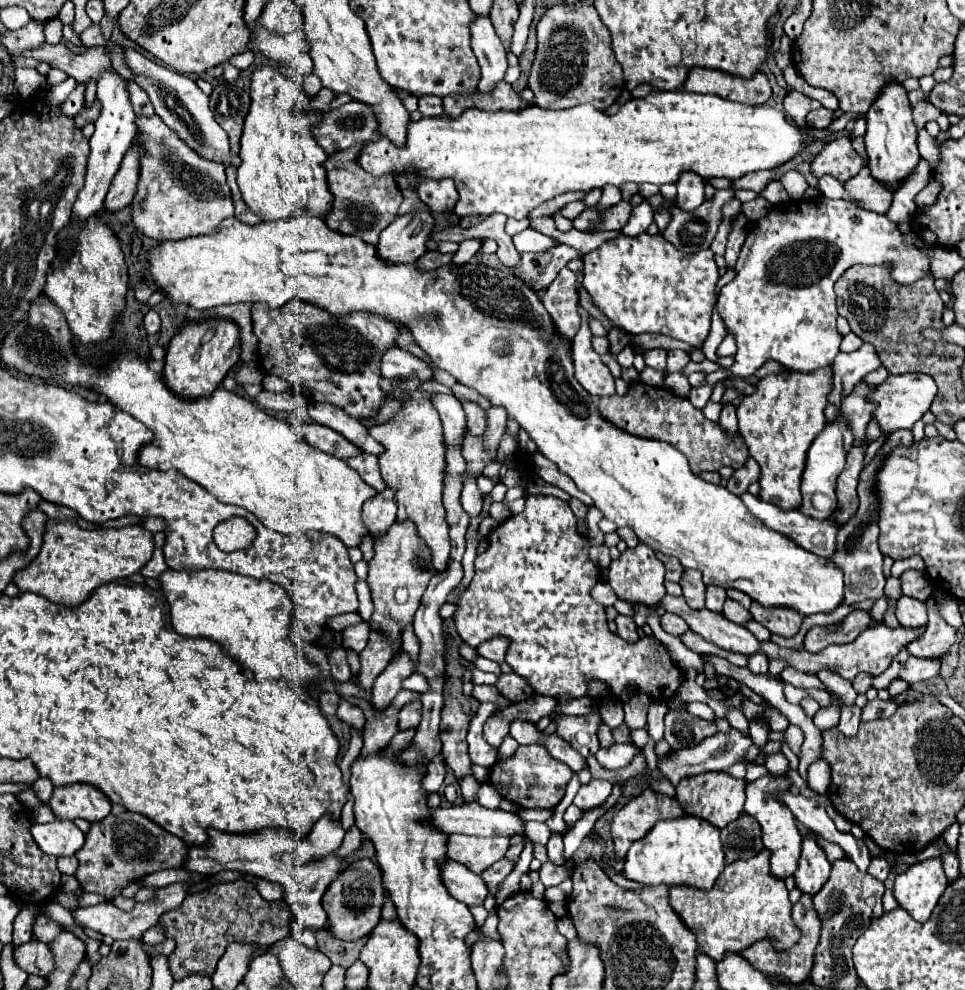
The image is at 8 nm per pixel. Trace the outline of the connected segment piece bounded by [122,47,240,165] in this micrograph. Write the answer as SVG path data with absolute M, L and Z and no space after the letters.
M122 47L122 57L124 57L126 65L132 69L134 81L148 93L148 97L156 109L156 115L172 131L176 131L178 137L182 137L182 141L186 141L194 151L198 151L206 159L220 161L224 165L240 165L240 157L230 153L226 131L214 121L214 113L208 105L208 95L194 83L194 79L190 79L182 73L176 73L172 69L166 69L164 65L150 61L148 57L144 57L142 53L138 53L130 47Z

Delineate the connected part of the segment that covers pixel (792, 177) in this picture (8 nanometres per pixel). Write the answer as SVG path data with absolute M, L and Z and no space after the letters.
M796 169L786 171L786 173L780 177L780 183L784 185L784 189L788 191L788 195L790 195L792 199L800 199L802 193L808 189L808 183L806 183L804 175L802 175L800 171L796 171Z

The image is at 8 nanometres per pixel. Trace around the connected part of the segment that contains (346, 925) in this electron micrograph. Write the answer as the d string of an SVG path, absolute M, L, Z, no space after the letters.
M370 859L354 861L346 871L342 871L336 881L328 887L322 897L322 907L328 915L328 933L342 941L358 941L376 927L380 921L380 911L384 905L382 873Z

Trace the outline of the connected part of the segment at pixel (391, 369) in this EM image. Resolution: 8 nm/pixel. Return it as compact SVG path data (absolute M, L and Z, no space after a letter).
M392 349L384 355L382 359L382 373L388 379L394 377L416 377L420 381L430 381L432 379L432 367L422 361L420 357L414 357L408 351L402 349Z

